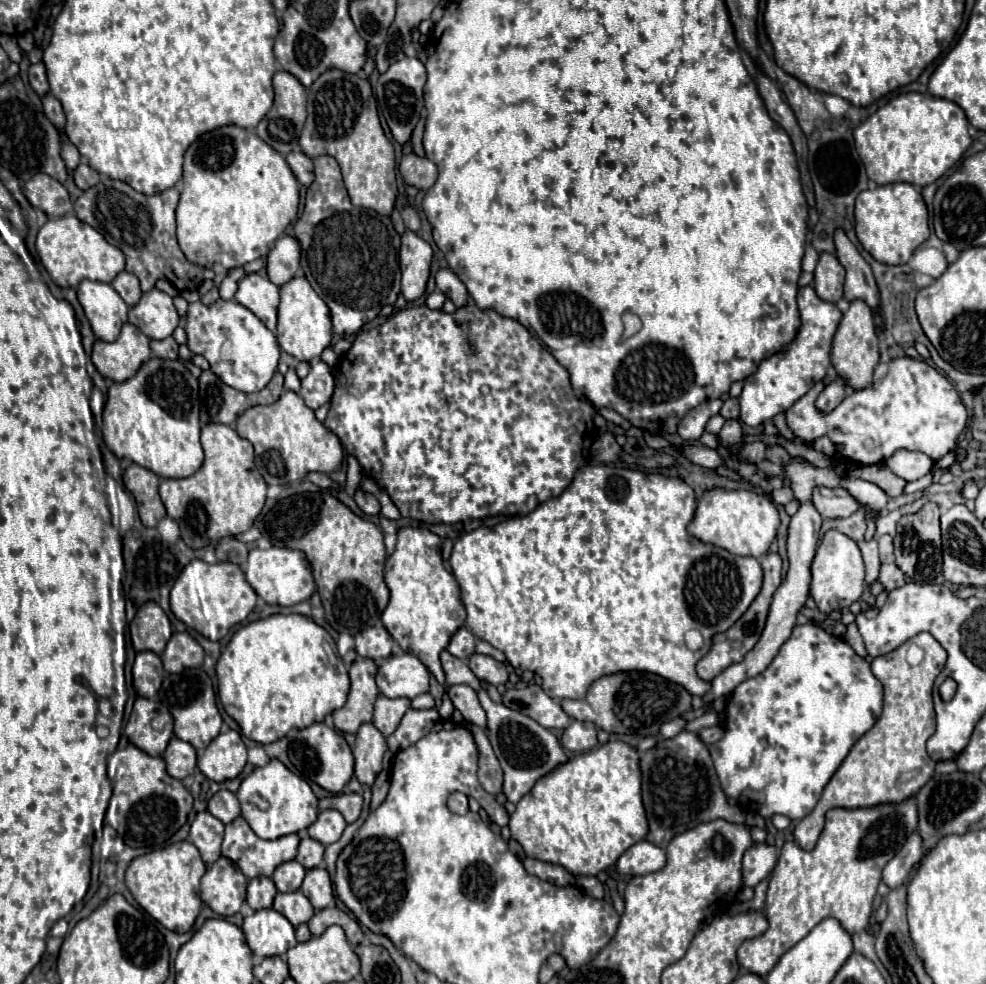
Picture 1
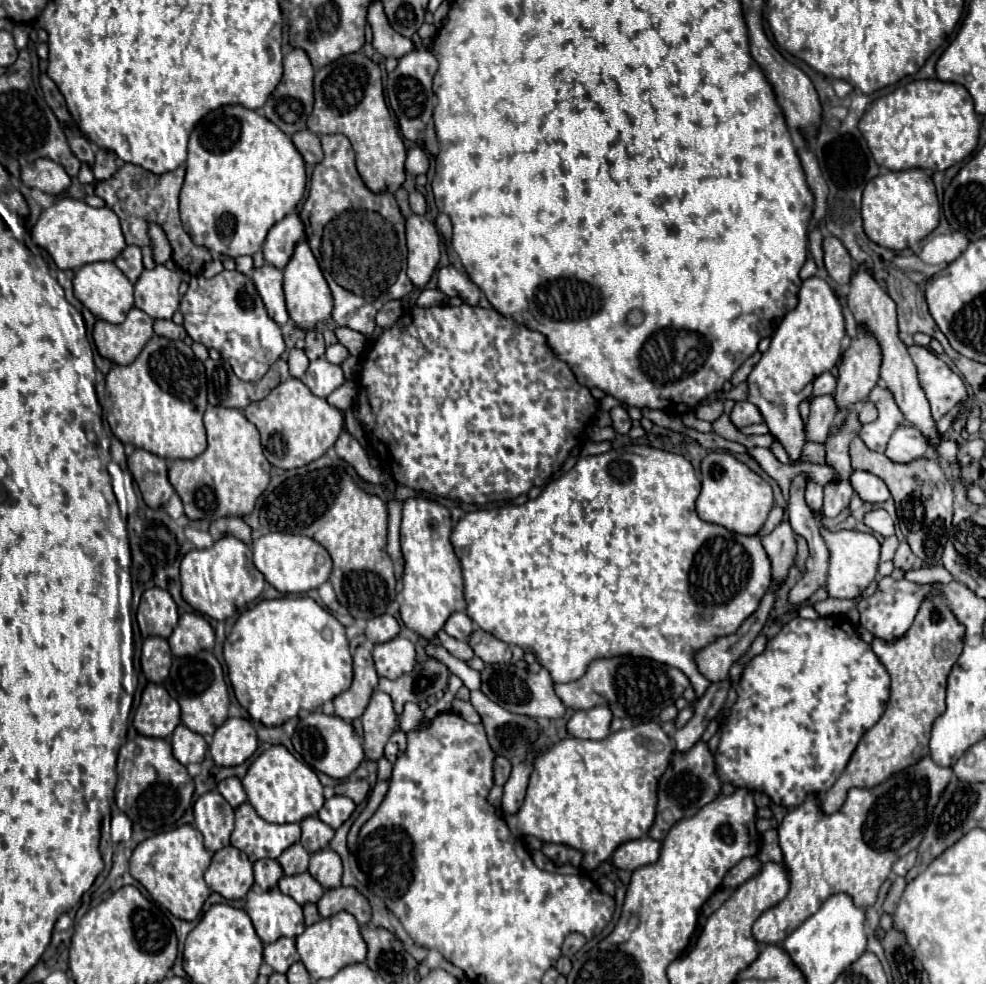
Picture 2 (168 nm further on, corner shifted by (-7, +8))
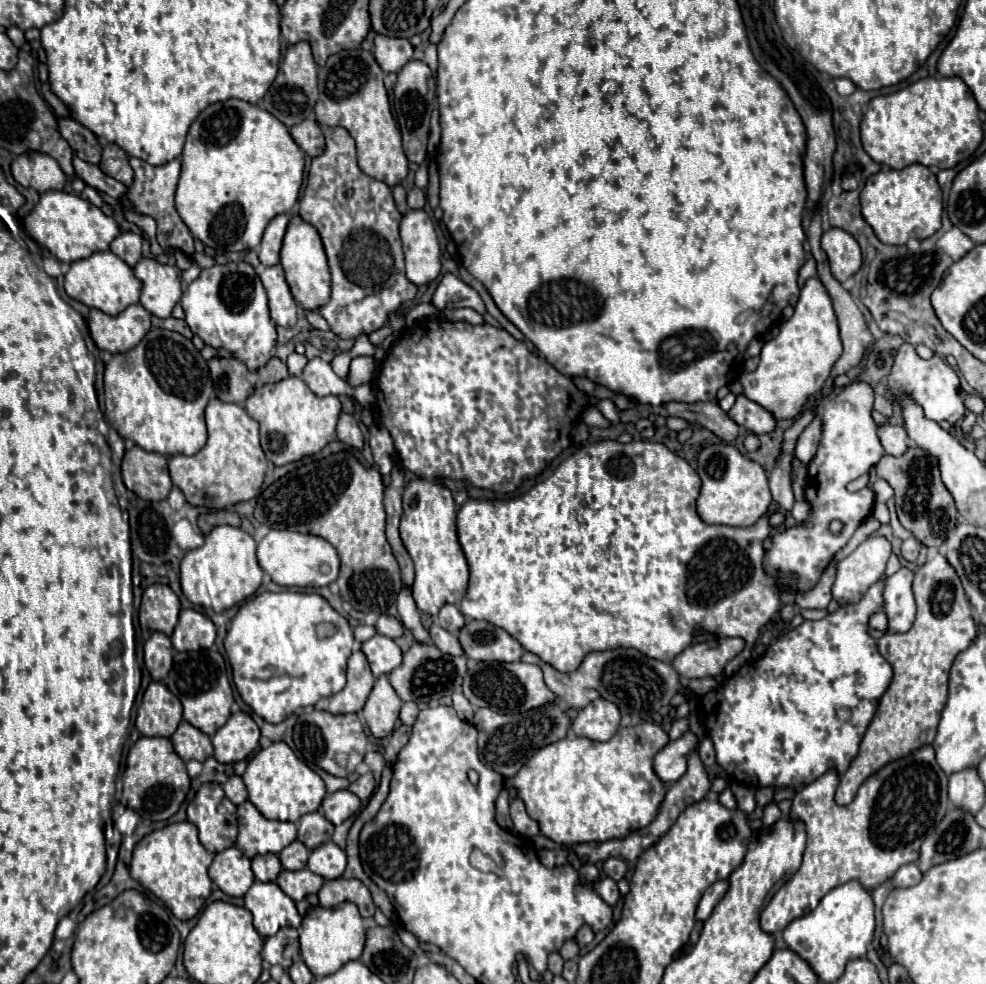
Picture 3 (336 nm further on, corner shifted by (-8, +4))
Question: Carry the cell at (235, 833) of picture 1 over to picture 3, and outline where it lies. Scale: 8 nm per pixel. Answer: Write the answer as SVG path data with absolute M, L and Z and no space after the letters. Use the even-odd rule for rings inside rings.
M250 801L238 807L236 847L250 859L266 853L280 853L296 839L296 825L290 821L266 819Z

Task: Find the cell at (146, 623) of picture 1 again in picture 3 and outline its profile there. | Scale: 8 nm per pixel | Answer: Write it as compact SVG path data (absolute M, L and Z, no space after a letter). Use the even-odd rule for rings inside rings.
M150 585L142 595L140 623L150 631L160 631L172 635L180 613L180 601L168 585Z

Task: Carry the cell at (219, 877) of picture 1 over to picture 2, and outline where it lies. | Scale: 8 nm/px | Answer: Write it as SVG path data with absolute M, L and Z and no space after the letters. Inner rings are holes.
M223 847L213 855L205 873L205 883L225 899L245 899L253 887L253 865L235 847Z

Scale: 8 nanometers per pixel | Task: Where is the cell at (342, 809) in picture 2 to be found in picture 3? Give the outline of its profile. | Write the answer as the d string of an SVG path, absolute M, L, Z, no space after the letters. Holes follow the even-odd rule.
M342 789L342 791L336 791L332 795L328 795L322 803L322 811L324 815L334 823L334 825L340 825L344 823L348 817L352 817L356 811L360 809L360 799L348 791L348 789Z

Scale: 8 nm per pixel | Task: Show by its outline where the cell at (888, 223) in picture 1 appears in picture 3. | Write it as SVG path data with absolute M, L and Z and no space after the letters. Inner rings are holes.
M908 165L900 171L886 169L868 177L860 205L864 219L872 225L876 237L888 245L906 245L910 237L926 239L942 225L942 191L936 175L924 165Z

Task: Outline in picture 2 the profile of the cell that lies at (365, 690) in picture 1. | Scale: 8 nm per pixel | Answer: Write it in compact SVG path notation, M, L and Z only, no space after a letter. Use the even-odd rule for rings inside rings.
M359 645L355 655L353 655L353 671L355 679L349 691L337 695L333 699L335 703L335 715L339 715L345 721L353 721L363 715L363 711L369 705L369 699L377 687L377 671L371 659L371 647L369 645Z

